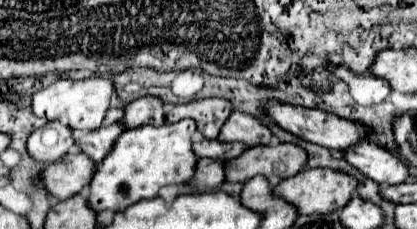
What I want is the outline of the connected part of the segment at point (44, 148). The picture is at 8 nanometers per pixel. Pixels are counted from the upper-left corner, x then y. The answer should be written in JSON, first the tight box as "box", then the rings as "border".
{"box":[28,122,74,164],"border":[[[46,122],[28,138],[28,154],[46,164],[60,160],[70,146],[74,146],[72,130],[60,122]]]}

